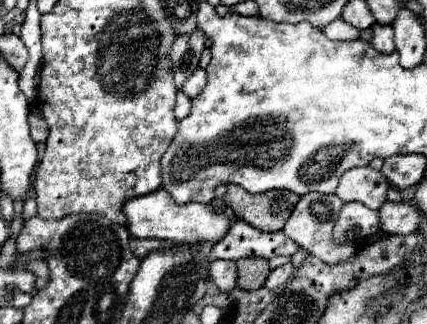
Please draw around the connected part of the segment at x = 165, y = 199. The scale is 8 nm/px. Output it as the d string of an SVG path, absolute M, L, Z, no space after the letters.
M159 188L151 194L145 194L145 196L125 200L123 214L127 218L125 226L131 232L131 238L141 238L141 240L143 238L157 238L157 240L169 240L173 244L197 242L197 240L217 242L223 238L223 234L235 222L235 220L229 220L225 214L217 214L217 212L209 210L209 204L179 206L163 188Z

